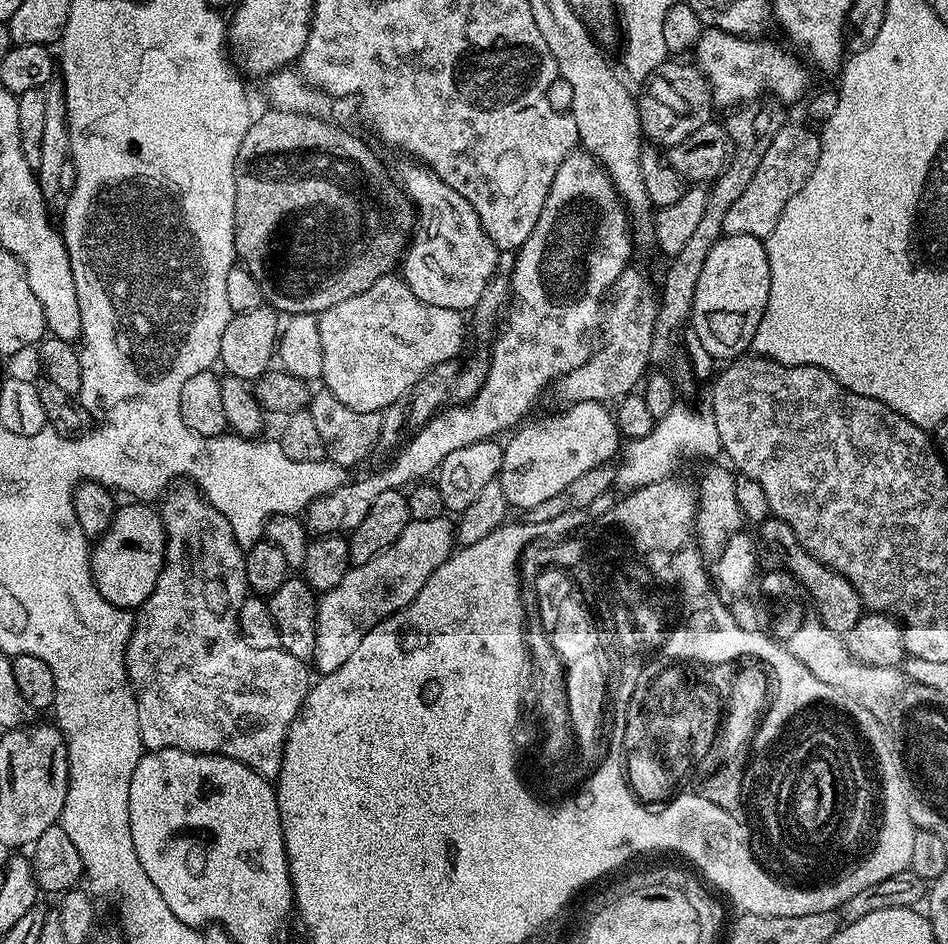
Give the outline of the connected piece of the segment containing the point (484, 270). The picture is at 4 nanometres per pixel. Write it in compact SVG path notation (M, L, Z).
M404 158L394 168L394 176L418 209L414 231L402 257L402 279L430 306L446 306L446 310L461 314L467 313L467 308L475 309L498 267L498 249L486 234L474 206L419 162Z

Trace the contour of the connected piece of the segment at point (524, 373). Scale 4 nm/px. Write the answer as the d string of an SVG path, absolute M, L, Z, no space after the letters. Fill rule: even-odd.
M585 150L571 152L562 162L562 166L558 166L558 174L554 174L550 194L546 194L546 206L542 206L542 214L538 214L538 222L534 222L530 238L526 238L524 245L515 253L516 261L510 264L510 303L506 308L508 321L501 326L500 333L499 328L495 333L496 341L492 348L490 347L488 377L486 382L482 382L478 394L473 400L453 403L453 408L440 408L436 415L399 449L396 461L386 465L381 472L372 472L365 480L353 479L338 486L338 490L318 497L306 509L308 532L316 536L351 534L358 522L366 518L378 494L386 494L386 490L391 488L403 489L403 484L412 486L417 482L427 481L439 472L446 454L462 450L462 446L470 446L470 442L491 440L499 437L499 432L507 433L515 429L529 415L527 412L535 406L536 399L547 388L549 391L550 386L555 385L561 376L578 370L578 366L591 358L594 351L592 331L599 320L601 323L602 305L609 293L615 289L625 268L629 267L631 260L628 259L632 252L634 253L634 245L630 235L628 210L621 202L612 179L608 177L608 171L592 153Z

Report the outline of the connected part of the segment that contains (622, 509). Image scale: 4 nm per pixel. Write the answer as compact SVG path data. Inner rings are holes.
M669 478L662 482L650 482L650 486L633 487L627 494L621 495L610 515L610 520L618 520L624 524L636 539L640 548L679 548L689 543L690 533L696 519L697 493L692 492L677 478Z

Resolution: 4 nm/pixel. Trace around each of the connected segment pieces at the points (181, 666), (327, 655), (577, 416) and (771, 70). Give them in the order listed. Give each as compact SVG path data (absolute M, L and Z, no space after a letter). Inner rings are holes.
M180 482L169 487L166 495L159 501L158 511L168 539L164 547L164 565L158 582L154 586L154 594L150 594L150 598L146 598L146 602L142 602L140 607L135 609L130 642L124 651L124 665L128 671L128 682L132 685L132 695L136 706L135 716L138 718L138 730L144 747L154 752L163 748L177 748L187 752L209 752L215 756L234 758L238 762L248 764L250 770L262 774L267 780L275 781L280 775L284 739L288 737L288 727L300 715L300 708L304 705L305 698L308 697L309 665L305 661L294 658L294 654L290 654L284 648L258 650L258 646L250 646L250 642L244 640L244 635L240 632L240 607L244 597L250 592L246 582L245 549L234 538L234 530L230 530L230 522L226 522L226 518L222 518L222 514L218 514L218 510L210 506L210 502L200 493L199 488L188 482Z
M447 515L425 520L409 519L406 530L402 530L402 534L398 534L396 541L390 546L386 546L386 550L382 550L374 558L370 558L370 562L349 567L342 582L338 582L338 586L334 586L334 590L323 593L319 597L316 606L316 641L311 663L314 668L316 664L317 673L320 676L338 670L338 666L342 666L342 662L346 662L346 658L350 658L350 654L354 654L354 650L358 650L362 638L366 634L370 634L370 630L374 630L374 626L378 626L378 622L382 622L388 616L393 616L395 612L402 610L410 602L414 602L418 590L422 590L422 586L426 586L430 574L434 574L434 570L438 570L438 566L442 566L442 562L446 562L454 551L456 529L453 521L451 519L448 521L448 519Z
M598 400L569 404L563 409L565 412L556 412L541 420L529 419L507 437L498 479L513 509L542 506L546 498L554 498L554 494L566 490L574 478L599 464L609 463L611 456L621 451L622 437L615 415L604 408L607 407Z
M705 27L697 38L694 45L694 63L707 78L709 86L712 87L712 103L724 107L724 110L732 110L743 105L743 100L749 102L759 101L759 96L764 96L767 92L773 92L775 98L780 102L786 100L800 100L804 96L804 91L808 88L808 72L800 65L800 60L792 52L787 52L780 44L775 44L772 40L765 38L749 38L747 36L735 36L729 32L723 32L717 28Z

